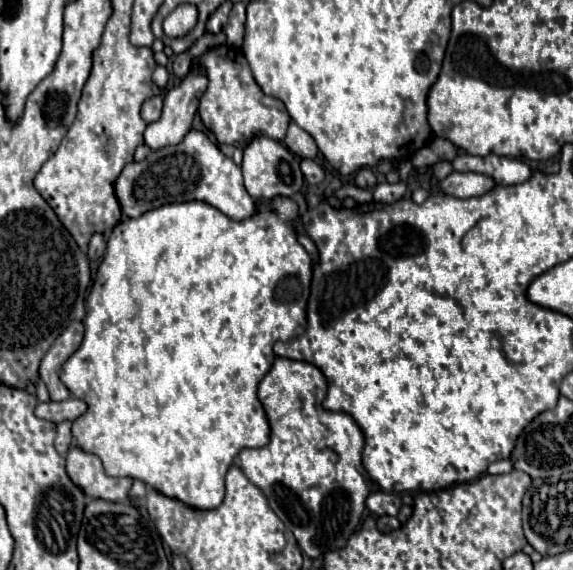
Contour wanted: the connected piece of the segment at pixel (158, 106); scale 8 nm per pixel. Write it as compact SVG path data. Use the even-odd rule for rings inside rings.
M153 97L153 99L147 99L143 105L141 105L141 117L147 121L147 123L153 123L161 117L161 109L163 109L163 97Z

